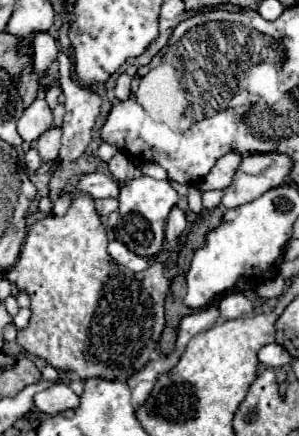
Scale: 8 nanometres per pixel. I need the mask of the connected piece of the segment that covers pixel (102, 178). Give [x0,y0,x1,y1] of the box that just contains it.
[78,173,130,199]

